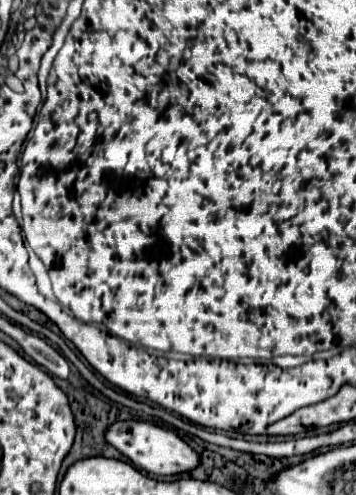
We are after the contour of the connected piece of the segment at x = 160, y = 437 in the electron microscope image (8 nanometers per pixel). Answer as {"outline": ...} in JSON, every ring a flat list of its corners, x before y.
{"outline":[[115,421,105,431,105,441,111,443,119,453,131,459,131,463,139,469,145,469,153,475,175,475,197,467,199,455,173,431,151,425,147,421]]}

